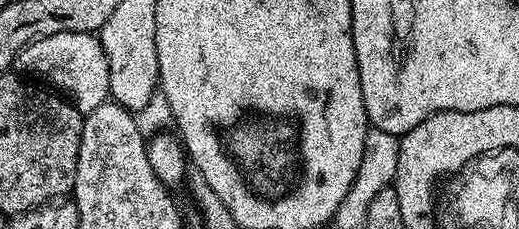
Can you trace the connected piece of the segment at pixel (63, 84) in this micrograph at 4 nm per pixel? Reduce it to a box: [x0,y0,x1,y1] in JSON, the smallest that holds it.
[17,32,111,115]

